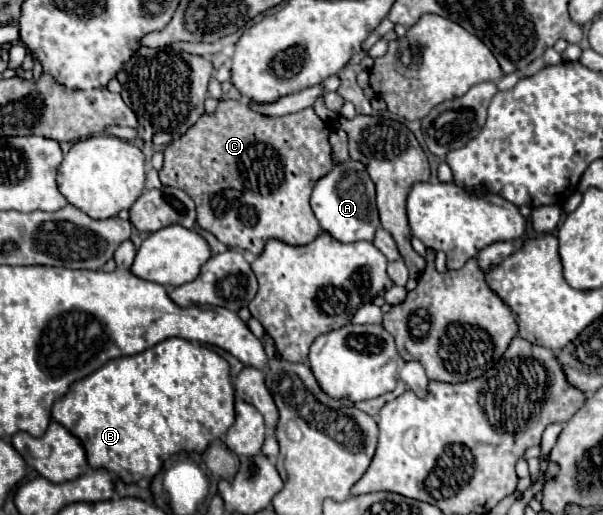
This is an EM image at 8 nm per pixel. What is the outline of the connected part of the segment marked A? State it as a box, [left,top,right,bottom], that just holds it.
[310,159,380,243]

